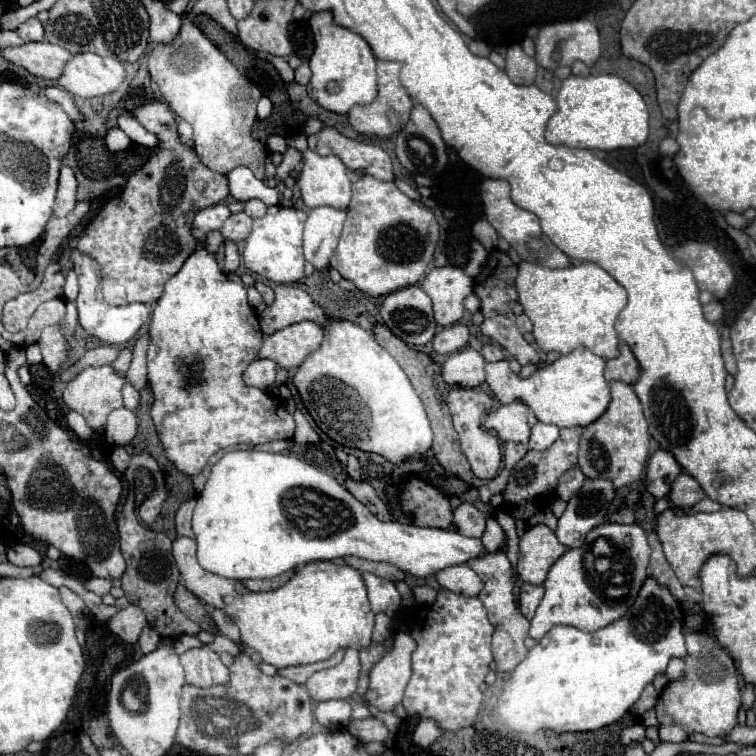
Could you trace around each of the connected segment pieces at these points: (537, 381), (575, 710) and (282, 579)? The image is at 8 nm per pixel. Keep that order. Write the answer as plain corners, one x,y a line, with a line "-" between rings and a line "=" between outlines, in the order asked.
577,348
567,356
561,356
553,364
547,364
535,372
529,380
519,380
515,372
511,372
507,360
485,364
487,384
495,392
501,404
509,404
515,398
521,398
531,406
539,422
555,424
559,428
575,428
593,424
609,406
611,392
609,382
603,376
605,360
593,354
587,348
=
647,578
629,612
607,628
601,628
595,634
587,634
573,626
551,628
537,642
537,646
529,650
527,658
519,662
519,666
511,672
511,678
505,682
503,694
497,702
497,718
505,726
525,734
535,734
539,730
555,730
559,734
589,732
617,722
639,700
645,684
653,682
655,674
665,672
671,656
685,658
681,624
683,612
679,602
665,586
659,586
653,578
=
293,570
285,572
283,576
277,576
277,578
269,578
269,580
243,580
241,584
251,590
251,592
267,592
267,590
275,590
279,586
283,586
289,578
293,576

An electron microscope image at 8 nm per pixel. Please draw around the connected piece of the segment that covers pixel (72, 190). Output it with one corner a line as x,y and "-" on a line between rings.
69,166
61,168
59,174
59,186
57,186
57,198
53,204
53,216
67,216
75,204
77,204
77,180

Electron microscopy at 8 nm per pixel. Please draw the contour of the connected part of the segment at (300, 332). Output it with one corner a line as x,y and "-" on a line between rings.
311,320
291,324
263,338
259,358
271,358
287,370
299,368
299,364
319,348
319,344
323,342
323,334
325,328

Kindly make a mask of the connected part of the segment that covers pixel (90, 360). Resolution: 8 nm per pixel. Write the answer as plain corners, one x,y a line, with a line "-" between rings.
99,346
93,348
89,352
85,352
73,366
69,366
67,370
61,372
61,380
69,382
71,378
75,378
81,370
85,370
87,366
101,366
101,364
111,364
115,362
115,358
119,356
119,348
117,346

